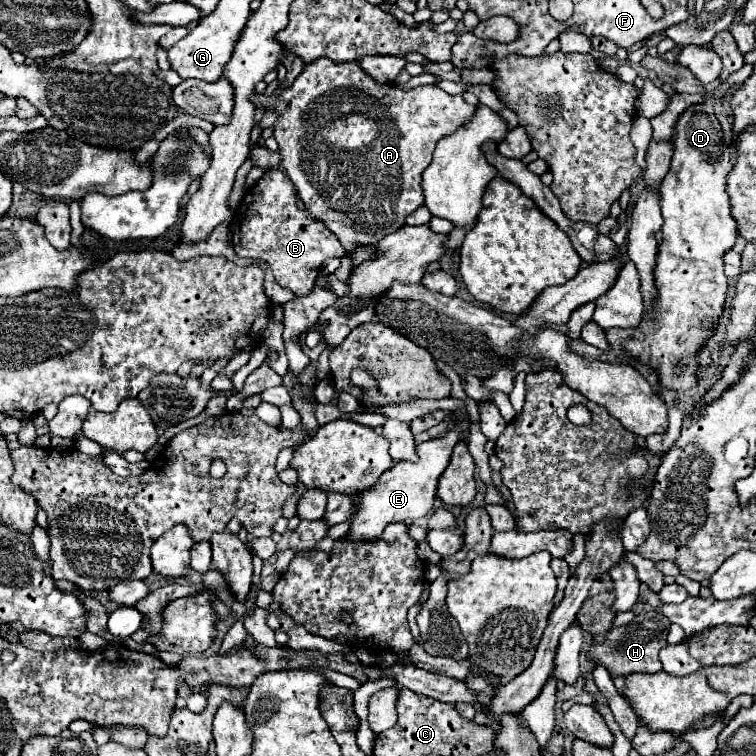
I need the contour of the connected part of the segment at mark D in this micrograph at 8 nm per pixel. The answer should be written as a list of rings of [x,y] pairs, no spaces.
[[[709,103],[689,107],[677,123],[677,133],[673,137],[675,153],[671,161],[671,169],[665,175],[659,191],[661,191],[661,209],[663,209],[663,239],[657,251],[657,265],[655,265],[655,287],[659,289],[659,313],[651,317],[651,313],[643,313],[643,321],[635,329],[607,329],[605,337],[609,343],[609,351],[601,351],[593,345],[587,345],[581,339],[573,339],[569,343],[573,353],[579,353],[583,359],[599,359],[607,363],[627,363],[623,361],[623,353],[639,359],[651,371],[657,373],[659,387],[673,389],[673,391],[687,391],[697,387],[699,383],[699,359],[697,353],[703,345],[713,337],[719,317],[725,309],[727,299],[727,277],[723,273],[723,253],[733,249],[737,241],[737,223],[729,211],[729,197],[725,191],[725,179],[733,169],[733,155],[731,149],[723,141],[721,125],[713,113]]]

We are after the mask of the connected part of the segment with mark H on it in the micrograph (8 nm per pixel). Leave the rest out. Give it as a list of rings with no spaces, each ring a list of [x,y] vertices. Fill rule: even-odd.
[[[643,611],[635,615],[629,625],[611,629],[603,643],[591,643],[591,647],[585,651],[587,661],[591,661],[593,665],[603,665],[611,677],[661,671],[659,651],[667,645],[667,629],[669,621],[663,615],[659,615],[657,611]]]

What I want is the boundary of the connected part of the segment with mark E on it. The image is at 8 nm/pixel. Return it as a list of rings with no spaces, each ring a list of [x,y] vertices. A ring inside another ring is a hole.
[[[469,419],[457,421],[457,423],[449,425],[443,437],[429,439],[429,441],[417,445],[417,449],[415,449],[417,457],[419,457],[417,463],[399,461],[399,463],[393,465],[393,469],[383,473],[379,483],[361,495],[359,509],[357,509],[353,521],[351,521],[351,529],[345,535],[345,541],[375,539],[391,523],[397,523],[397,521],[413,523],[415,519],[427,515],[433,509],[433,501],[435,501],[435,493],[437,493],[437,483],[439,483],[439,477],[443,475],[443,471],[449,465],[453,447],[459,441],[467,441],[469,429],[471,429],[471,421]]]

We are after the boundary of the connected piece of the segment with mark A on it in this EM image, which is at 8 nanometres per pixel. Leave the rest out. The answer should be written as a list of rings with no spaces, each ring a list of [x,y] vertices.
[[[325,57],[305,65],[295,83],[281,95],[255,93],[251,103],[255,109],[279,111],[273,135],[279,143],[281,167],[293,181],[309,217],[331,229],[347,253],[355,245],[377,245],[385,235],[405,225],[405,217],[423,205],[421,173],[431,163],[437,141],[455,133],[475,115],[475,107],[461,95],[449,95],[437,85],[401,91],[397,85],[373,81],[355,61],[335,63]]]

